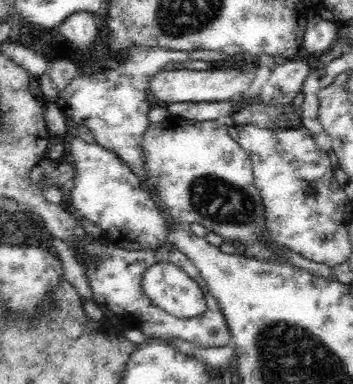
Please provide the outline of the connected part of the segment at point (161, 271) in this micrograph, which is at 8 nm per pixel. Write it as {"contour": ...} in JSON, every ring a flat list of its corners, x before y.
{"contour":[[156,262,144,270,140,289,151,305,177,318,201,316,207,308,204,292,197,281,171,262]]}

